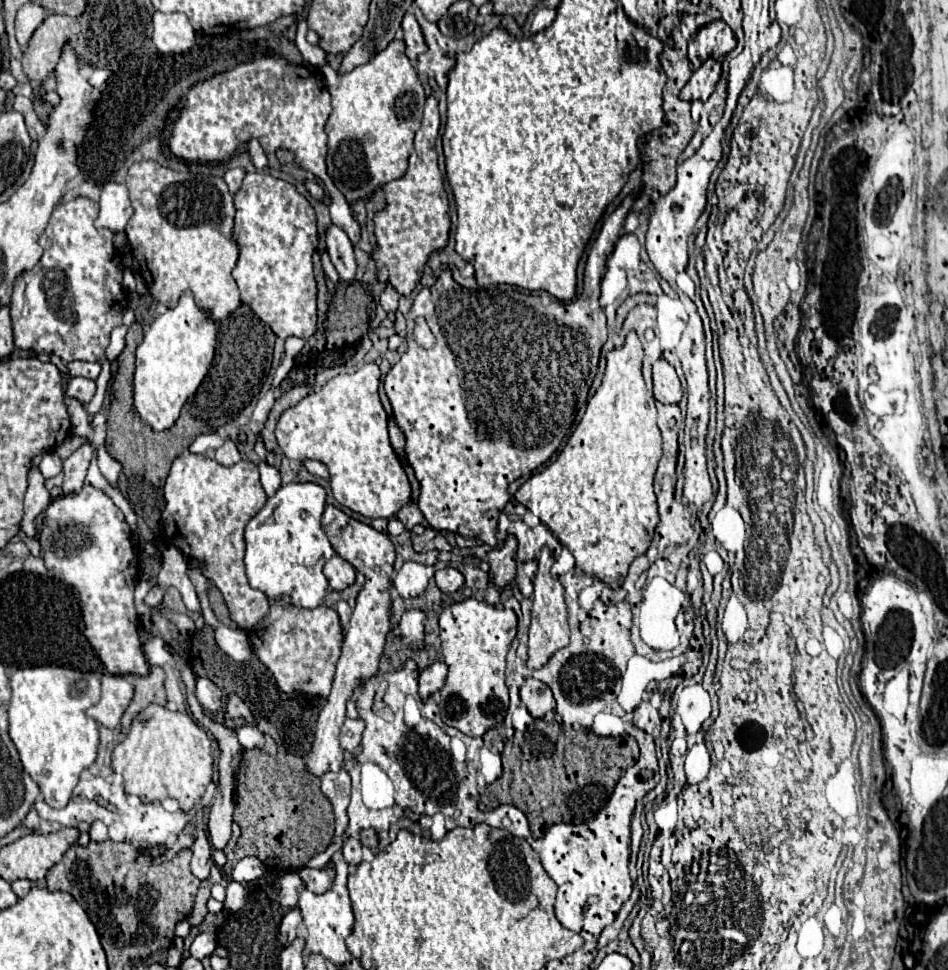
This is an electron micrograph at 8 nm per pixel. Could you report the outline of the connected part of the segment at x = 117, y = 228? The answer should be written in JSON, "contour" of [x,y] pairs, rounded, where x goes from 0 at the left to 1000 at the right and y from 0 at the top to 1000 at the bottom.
{"contour":[[[126,188],[109,190],[104,204],[104,225],[100,227],[100,233],[115,235],[119,241],[123,241],[132,237],[138,223],[140,223],[140,212],[136,208],[134,192]]]}

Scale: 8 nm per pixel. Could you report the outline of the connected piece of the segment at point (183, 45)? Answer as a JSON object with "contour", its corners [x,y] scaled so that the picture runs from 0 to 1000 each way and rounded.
{"contour":[[[191,12],[161,14],[161,45],[170,56],[189,56],[204,47],[206,33]]]}

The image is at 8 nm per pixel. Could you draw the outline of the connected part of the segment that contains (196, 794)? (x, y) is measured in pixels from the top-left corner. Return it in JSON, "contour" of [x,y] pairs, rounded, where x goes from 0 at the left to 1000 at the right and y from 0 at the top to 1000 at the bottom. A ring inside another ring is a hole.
{"contour":[[[159,726],[142,738],[134,761],[121,769],[117,790],[128,796],[134,819],[142,819],[151,827],[170,827],[178,821],[189,827],[193,837],[199,837],[223,806],[223,765],[195,734],[180,734]]]}

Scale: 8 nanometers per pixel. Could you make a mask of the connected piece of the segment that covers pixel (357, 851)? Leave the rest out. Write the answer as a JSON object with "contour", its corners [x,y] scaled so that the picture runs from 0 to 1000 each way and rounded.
{"contour":[[[366,864],[362,870],[362,882],[364,882],[366,891],[377,893],[381,889],[381,868],[374,864]]]}

